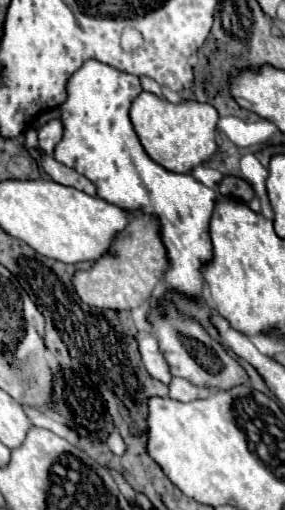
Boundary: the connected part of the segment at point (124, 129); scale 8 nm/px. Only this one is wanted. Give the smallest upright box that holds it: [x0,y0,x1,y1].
[53,59,217,299]

